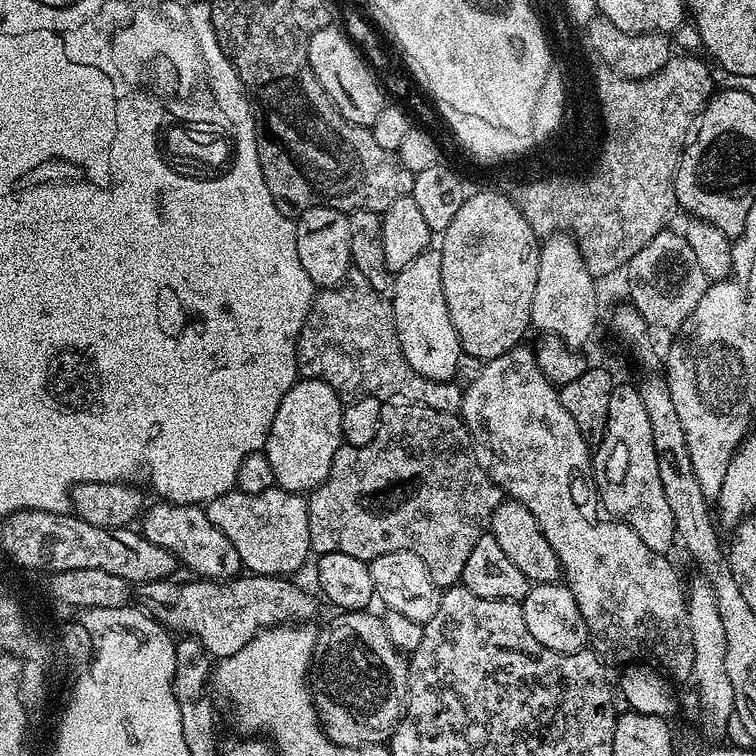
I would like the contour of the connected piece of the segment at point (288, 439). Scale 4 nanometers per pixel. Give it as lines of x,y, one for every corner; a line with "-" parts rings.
297,379
292,389
278,402
278,414
270,417
270,434
262,449
270,462
270,470
274,470
275,487
285,488
287,492
307,494
327,480
334,454
342,447
342,397
324,380

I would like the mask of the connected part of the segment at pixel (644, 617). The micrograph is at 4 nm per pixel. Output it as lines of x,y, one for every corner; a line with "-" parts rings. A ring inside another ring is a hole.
517,346
506,354
487,361
481,367
484,369
469,382
468,388
466,384
466,387
463,389
464,401
460,404
459,415
462,417
466,427
468,427
468,432
472,435
472,447
476,458
482,467
488,471
490,478
504,491
505,497
522,502
522,506
526,506
526,510
530,510
530,514
534,514
534,522
538,522
546,542
550,542
550,546
554,548
554,554
558,554
563,583
567,584
568,589
574,594
574,602
578,602
578,610
582,610
582,618
586,618
590,644
596,655
608,662
617,660
617,665
620,666
633,662
651,664
653,668
659,668
665,676
673,681
684,679
687,681
694,670
694,646
692,645
690,626
688,625
688,602
685,585
683,583
680,585
680,576
676,573
675,566
668,561
669,557
650,550
650,546
646,546
646,542
642,542
642,538
638,538
638,534
634,534
634,530
628,524
619,522
591,524
584,517
583,510
576,505
576,500
572,497
572,479
575,478
576,471
579,468
587,469
589,467
589,441
585,440
584,435
578,430
578,422
574,422
574,418
570,418
570,410
566,410
566,406
562,406
557,385
552,384
546,378
546,374
540,368
540,363
536,361
535,351
531,347
524,347

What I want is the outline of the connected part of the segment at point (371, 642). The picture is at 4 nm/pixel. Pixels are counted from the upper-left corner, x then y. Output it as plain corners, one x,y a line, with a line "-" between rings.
344,610
319,629
312,651
310,687
324,733
341,746
384,744
408,701
408,660
398,651
379,615

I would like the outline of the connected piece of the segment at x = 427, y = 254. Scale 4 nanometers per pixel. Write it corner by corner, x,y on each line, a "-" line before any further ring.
429,248
406,265
396,275
394,294
390,297
394,326
402,354
422,378
451,381
456,367
462,361
460,339
450,322
450,310
442,294
441,254
439,249

